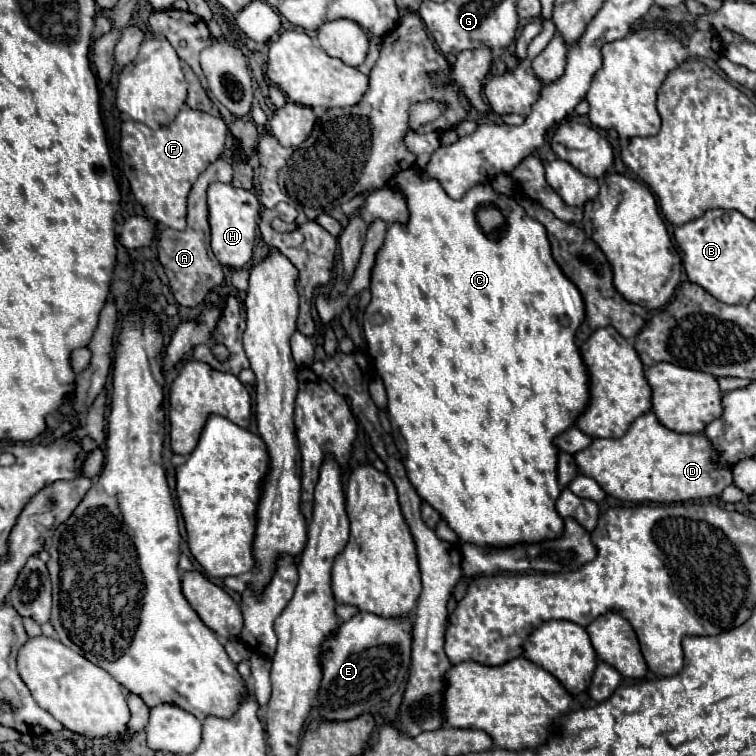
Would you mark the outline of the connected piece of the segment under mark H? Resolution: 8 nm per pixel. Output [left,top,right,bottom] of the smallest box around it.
[207,183,259,269]

